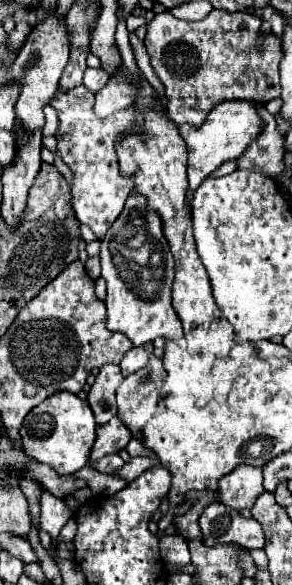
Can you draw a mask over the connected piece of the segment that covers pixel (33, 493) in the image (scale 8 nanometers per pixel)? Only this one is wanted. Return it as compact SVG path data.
M21 479L21 491L25 493L27 501L29 501L29 513L31 513L31 521L35 525L39 525L39 493L43 491L37 483L29 481L29 479Z

